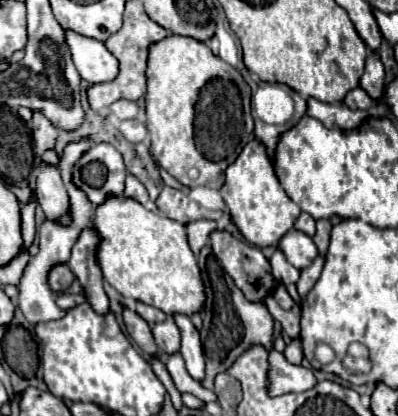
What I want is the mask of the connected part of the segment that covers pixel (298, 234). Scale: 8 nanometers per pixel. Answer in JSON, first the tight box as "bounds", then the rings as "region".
{"bounds":[278,229,318,269],"region":[[[290,229],[282,239],[280,239],[280,245],[278,245],[286,259],[296,267],[296,269],[304,269],[308,267],[316,255],[318,255],[318,249],[312,241],[312,237],[304,235],[302,231],[296,231],[296,229]]]}

